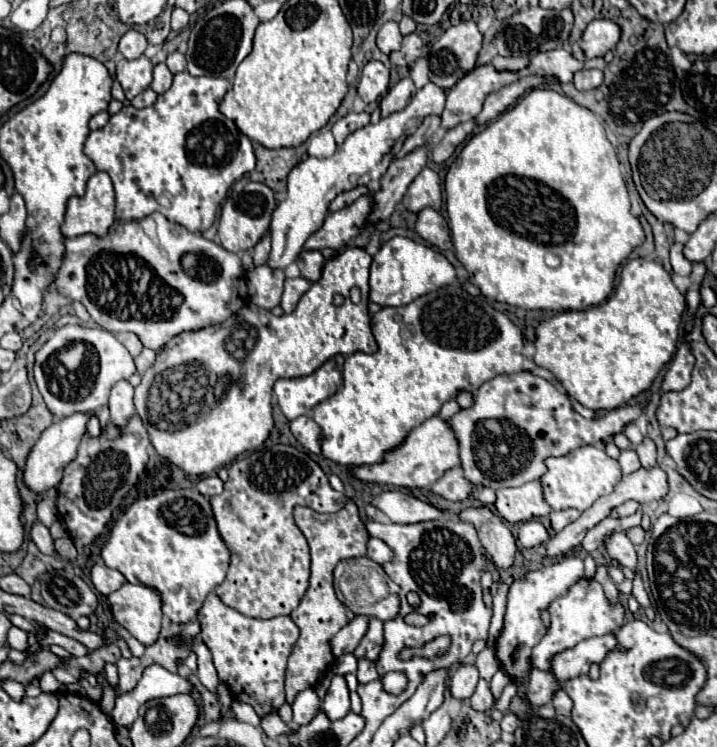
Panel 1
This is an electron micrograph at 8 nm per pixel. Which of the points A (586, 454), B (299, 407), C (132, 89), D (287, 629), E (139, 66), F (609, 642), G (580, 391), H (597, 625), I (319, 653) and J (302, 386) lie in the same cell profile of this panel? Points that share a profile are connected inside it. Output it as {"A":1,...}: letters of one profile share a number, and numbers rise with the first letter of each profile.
{"A":1,"B":2,"C":3,"D":4,"E":3,"F":5,"G":6,"H":7,"I":8,"J":2}

